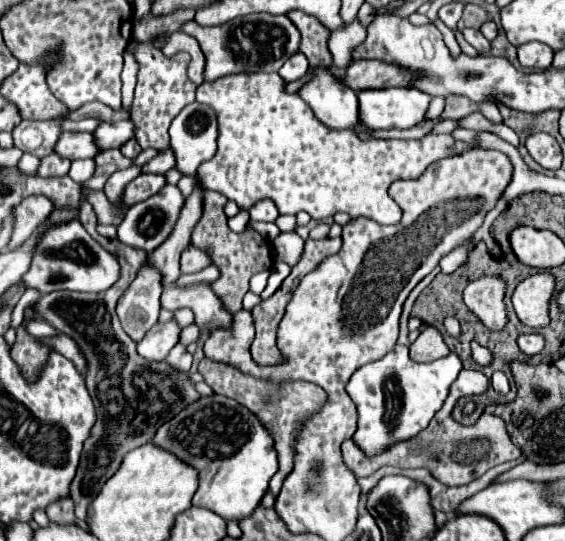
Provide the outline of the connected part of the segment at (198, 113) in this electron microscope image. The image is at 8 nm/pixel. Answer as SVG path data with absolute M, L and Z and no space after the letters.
M188 104L170 126L170 148L176 156L176 170L194 176L204 160L216 154L216 116L204 104Z

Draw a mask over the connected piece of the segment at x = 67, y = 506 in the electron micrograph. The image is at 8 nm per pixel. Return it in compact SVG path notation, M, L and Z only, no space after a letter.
M70 496L56 500L54 504L48 504L46 514L52 522L60 522L60 524L74 524L74 502Z

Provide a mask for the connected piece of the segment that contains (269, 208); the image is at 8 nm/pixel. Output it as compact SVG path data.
M258 200L254 208L250 208L250 218L260 222L274 222L278 216L278 208L274 208L272 200Z

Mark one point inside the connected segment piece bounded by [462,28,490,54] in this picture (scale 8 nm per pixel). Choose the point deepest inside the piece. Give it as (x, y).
(474, 37)

